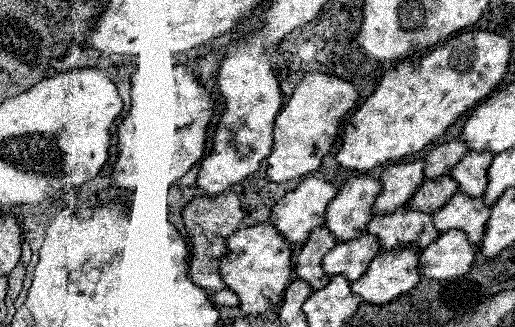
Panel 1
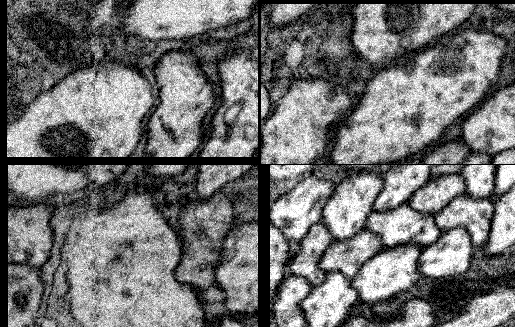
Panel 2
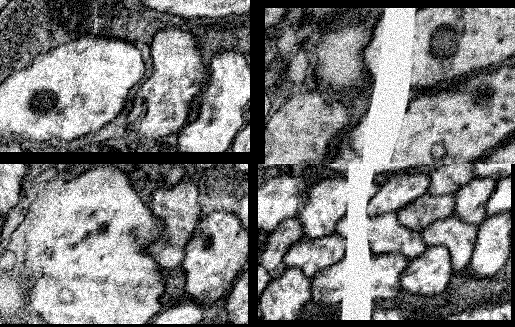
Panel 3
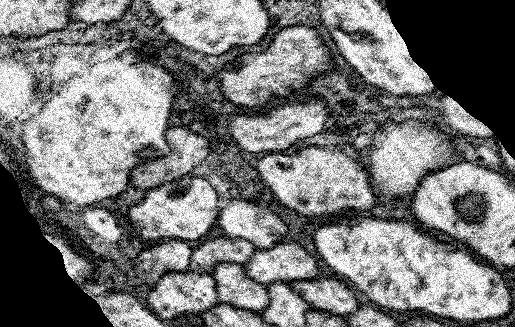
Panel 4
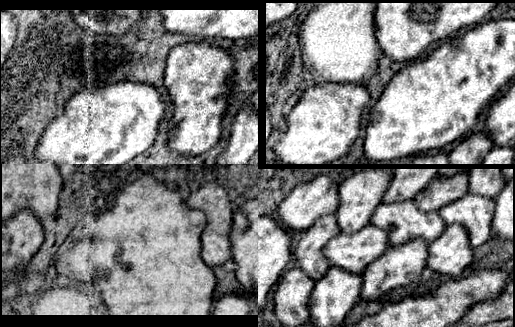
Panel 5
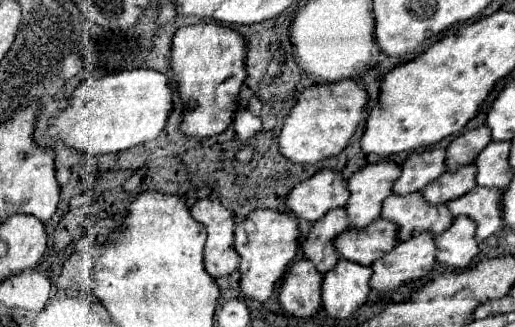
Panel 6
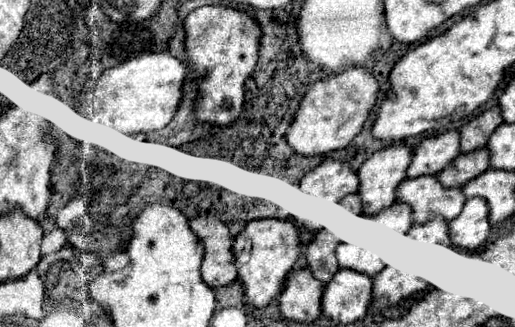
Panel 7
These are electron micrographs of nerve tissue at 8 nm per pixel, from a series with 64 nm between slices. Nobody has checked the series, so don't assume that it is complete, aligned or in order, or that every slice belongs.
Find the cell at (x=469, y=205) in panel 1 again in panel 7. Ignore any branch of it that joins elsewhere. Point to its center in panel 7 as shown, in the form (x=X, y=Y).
(x=500, y=189)

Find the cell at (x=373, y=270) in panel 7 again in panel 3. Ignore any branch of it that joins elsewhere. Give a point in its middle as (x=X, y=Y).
(x=312, y=256)

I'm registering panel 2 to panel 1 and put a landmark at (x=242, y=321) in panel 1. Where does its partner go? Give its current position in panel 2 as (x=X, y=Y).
(x=224, y=323)

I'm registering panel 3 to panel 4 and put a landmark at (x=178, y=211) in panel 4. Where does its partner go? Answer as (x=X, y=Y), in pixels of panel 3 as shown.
(x=224, y=250)

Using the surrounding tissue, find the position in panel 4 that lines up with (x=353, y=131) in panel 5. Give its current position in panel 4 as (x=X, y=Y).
(x=334, y=218)

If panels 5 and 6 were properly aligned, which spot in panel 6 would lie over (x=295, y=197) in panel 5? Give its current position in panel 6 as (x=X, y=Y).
(x=297, y=192)

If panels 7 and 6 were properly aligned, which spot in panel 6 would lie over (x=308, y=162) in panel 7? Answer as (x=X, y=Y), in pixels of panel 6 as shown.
(x=304, y=169)

